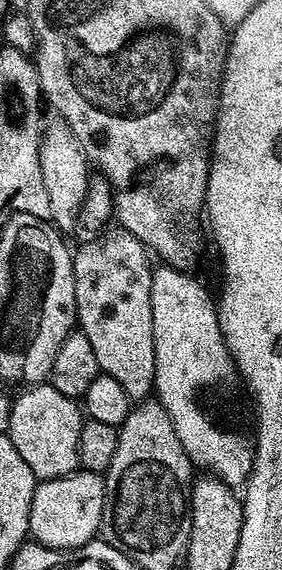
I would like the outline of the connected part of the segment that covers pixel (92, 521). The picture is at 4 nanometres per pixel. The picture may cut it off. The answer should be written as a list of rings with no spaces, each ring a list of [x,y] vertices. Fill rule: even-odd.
[[[78,471],[69,473],[59,479],[42,481],[37,486],[31,499],[31,515],[29,516],[28,536],[36,544],[46,545],[49,549],[74,549],[86,545],[98,536],[103,519],[103,503],[105,502],[105,479],[100,473]]]

